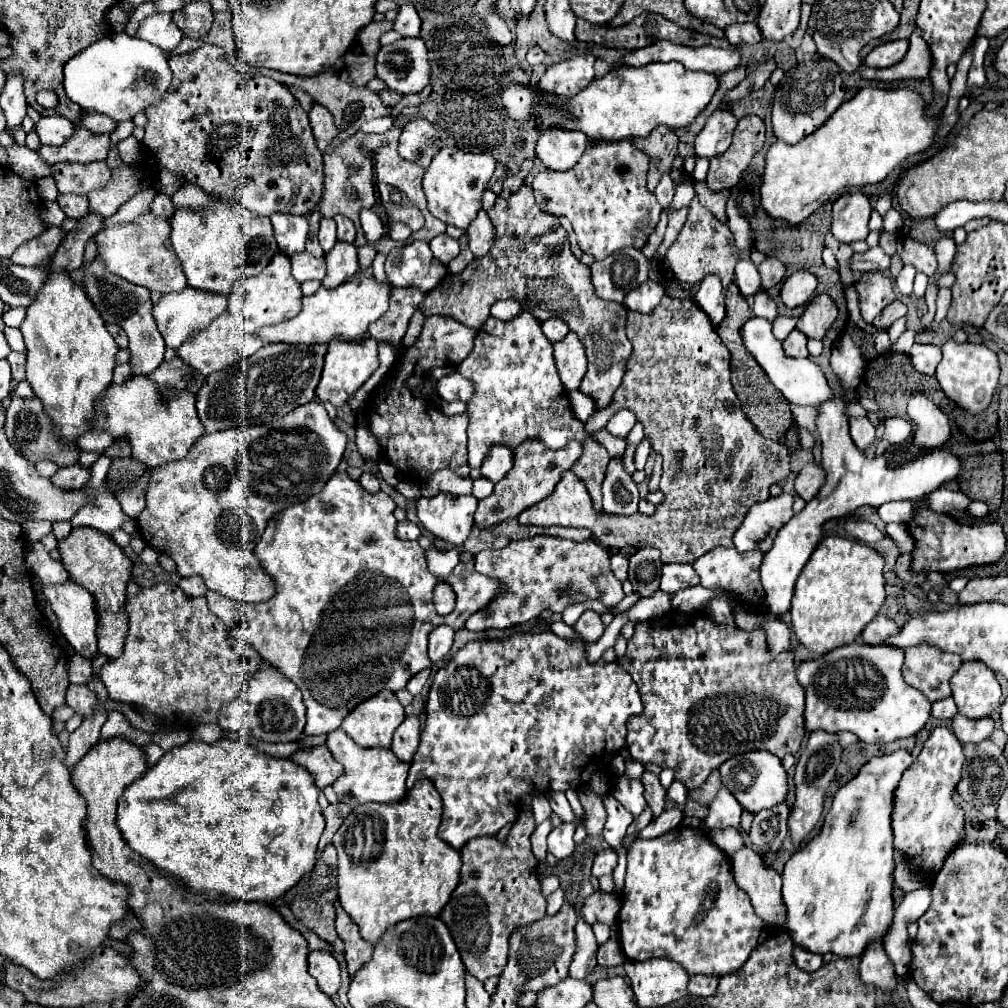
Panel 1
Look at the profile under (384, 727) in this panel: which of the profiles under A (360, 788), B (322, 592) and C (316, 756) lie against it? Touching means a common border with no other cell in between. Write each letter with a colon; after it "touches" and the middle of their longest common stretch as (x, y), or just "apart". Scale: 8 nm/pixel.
A: touches (359, 744)
B: touches (363, 701)
C: apart

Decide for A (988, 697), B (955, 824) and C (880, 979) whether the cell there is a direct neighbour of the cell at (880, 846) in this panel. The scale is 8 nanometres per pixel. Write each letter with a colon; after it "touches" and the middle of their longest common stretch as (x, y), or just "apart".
A: apart
B: touches (892, 804)
C: touches (868, 948)

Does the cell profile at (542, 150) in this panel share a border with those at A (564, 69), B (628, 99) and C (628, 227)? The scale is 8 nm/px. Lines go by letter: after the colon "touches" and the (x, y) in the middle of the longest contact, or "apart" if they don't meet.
A: apart
B: touches (568, 130)
C: touches (572, 166)

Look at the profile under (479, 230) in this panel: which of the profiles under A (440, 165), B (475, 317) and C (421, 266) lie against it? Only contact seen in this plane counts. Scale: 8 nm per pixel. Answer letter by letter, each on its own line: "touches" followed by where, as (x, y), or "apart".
A: touches (474, 218)
B: touches (493, 237)
C: apart

